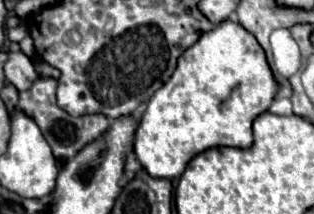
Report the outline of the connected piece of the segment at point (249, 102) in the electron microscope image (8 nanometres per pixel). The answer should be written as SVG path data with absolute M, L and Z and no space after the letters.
M225 20L181 54L173 76L151 96L135 130L133 152L151 178L177 178L187 162L217 146L249 148L253 120L269 110L277 82L263 48L237 22Z

